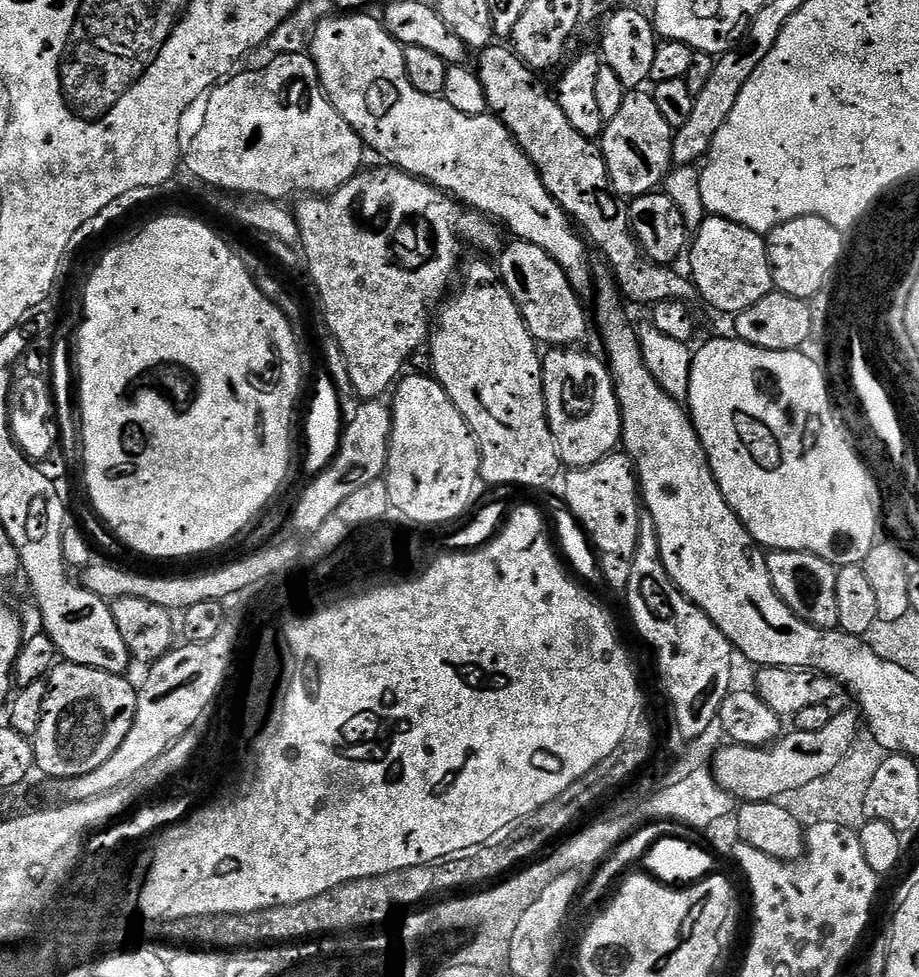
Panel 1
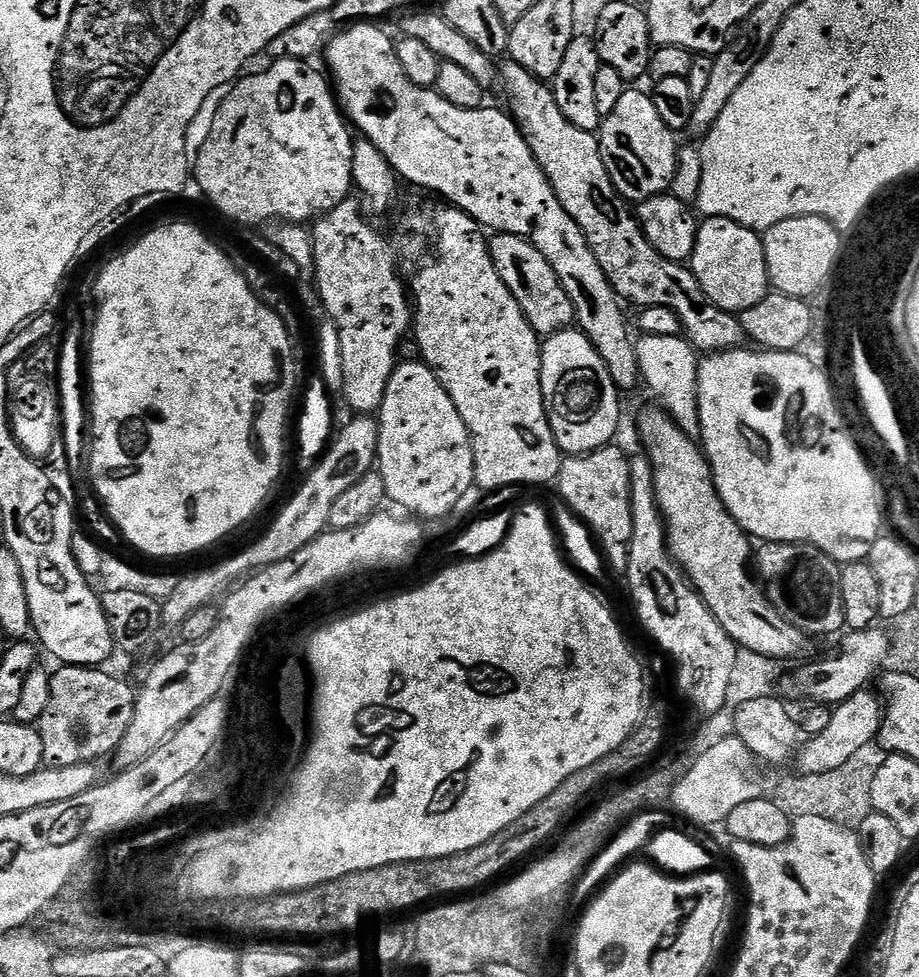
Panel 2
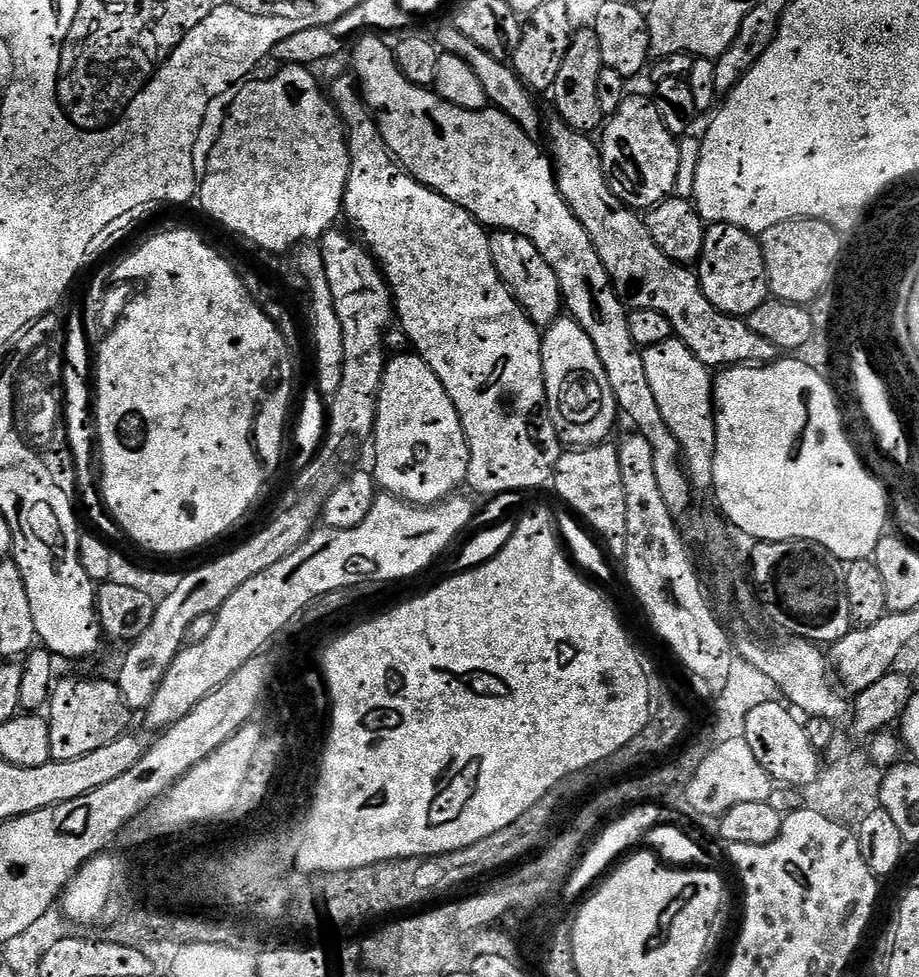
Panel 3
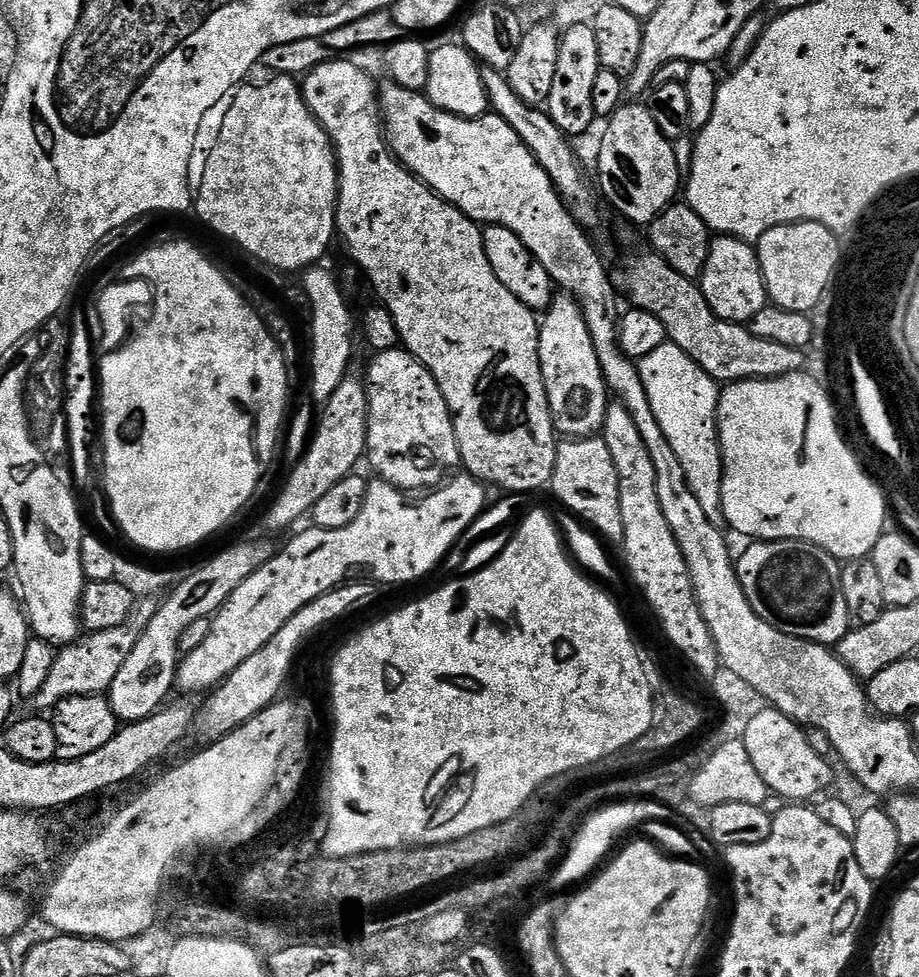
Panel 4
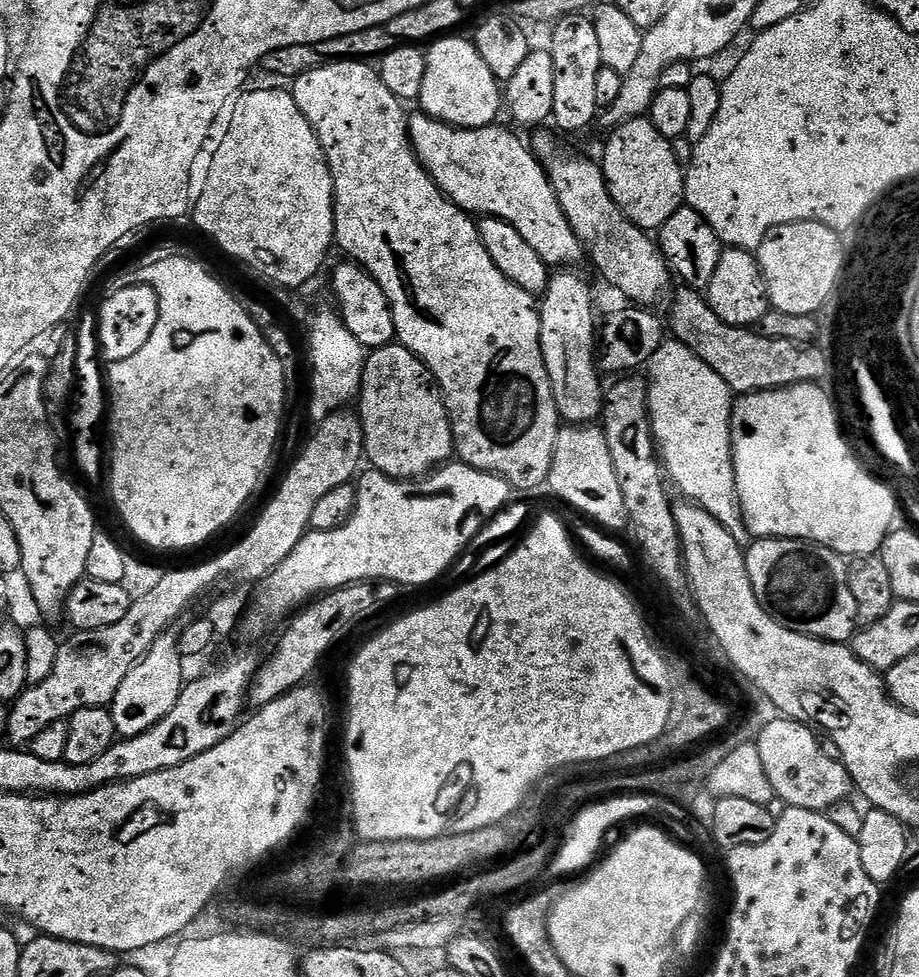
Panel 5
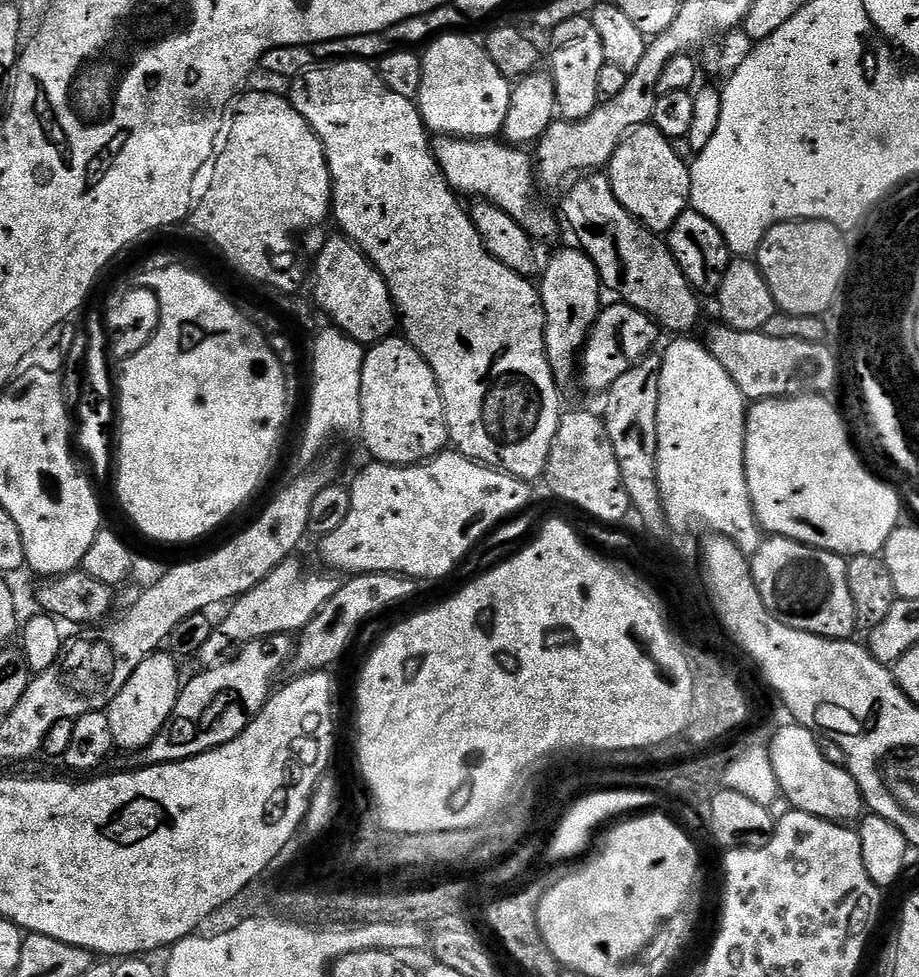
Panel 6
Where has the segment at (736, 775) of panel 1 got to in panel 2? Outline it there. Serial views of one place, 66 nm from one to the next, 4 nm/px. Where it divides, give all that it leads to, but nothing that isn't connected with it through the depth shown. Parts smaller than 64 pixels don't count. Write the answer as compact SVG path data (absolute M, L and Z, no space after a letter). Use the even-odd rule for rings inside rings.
M865 690L854 694L846 702L835 705L830 726L826 726L822 734L807 737L798 749L798 761L800 760L801 768L799 771L803 775L826 775L828 771L838 770L855 753L879 737L882 700L879 695L877 696L872 693L872 690Z

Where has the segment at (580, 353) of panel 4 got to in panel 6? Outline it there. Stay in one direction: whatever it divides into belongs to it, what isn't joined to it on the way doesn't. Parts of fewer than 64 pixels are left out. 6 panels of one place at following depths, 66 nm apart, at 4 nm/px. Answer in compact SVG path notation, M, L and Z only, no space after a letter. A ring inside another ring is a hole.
M571 247L554 253L544 268L544 277L538 280L540 301L544 307L544 341L548 361L552 373L560 382L571 376L573 379L578 368L578 357L588 340L588 331L602 307L602 285L594 262L590 262L588 255L579 247Z

